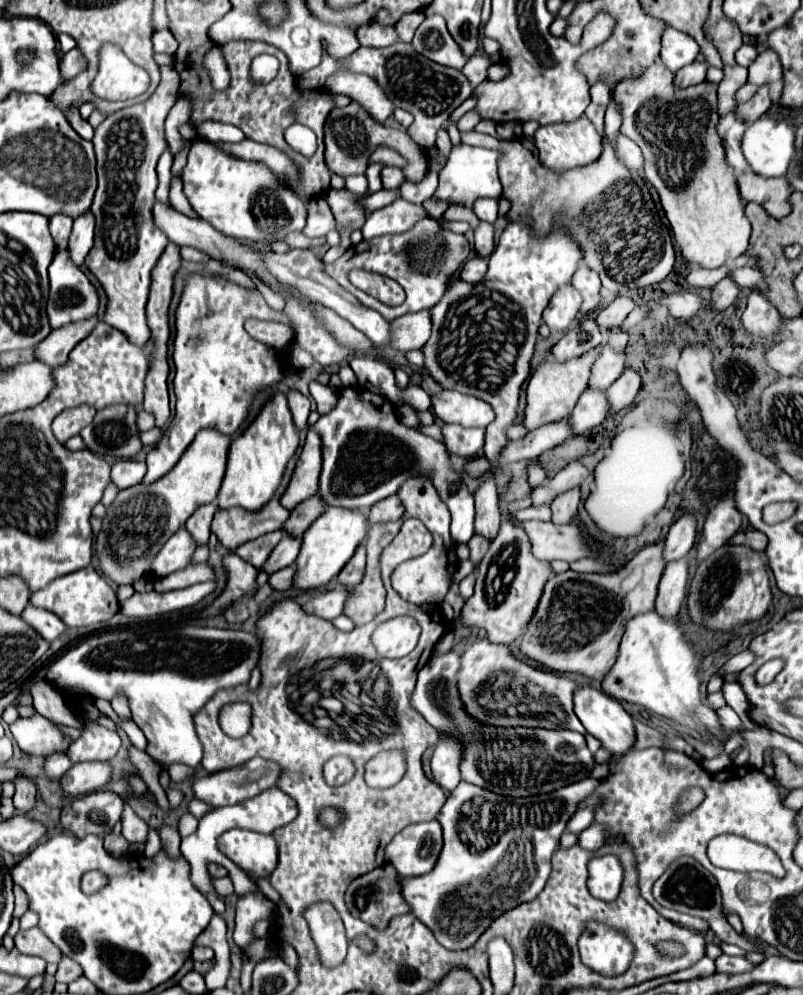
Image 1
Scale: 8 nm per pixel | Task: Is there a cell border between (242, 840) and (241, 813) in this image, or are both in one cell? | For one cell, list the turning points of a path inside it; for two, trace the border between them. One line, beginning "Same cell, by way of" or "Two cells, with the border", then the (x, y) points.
Two cells, with the border (223, 855), (217, 849), (217, 845), (219, 835), (222, 835), (225, 831), (241, 828), (254, 831), (256, 834), (272, 834)

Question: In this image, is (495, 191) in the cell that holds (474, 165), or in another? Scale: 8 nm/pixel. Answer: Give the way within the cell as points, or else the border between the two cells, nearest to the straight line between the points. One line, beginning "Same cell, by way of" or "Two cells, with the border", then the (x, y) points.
Same cell, by way of (481, 179)

